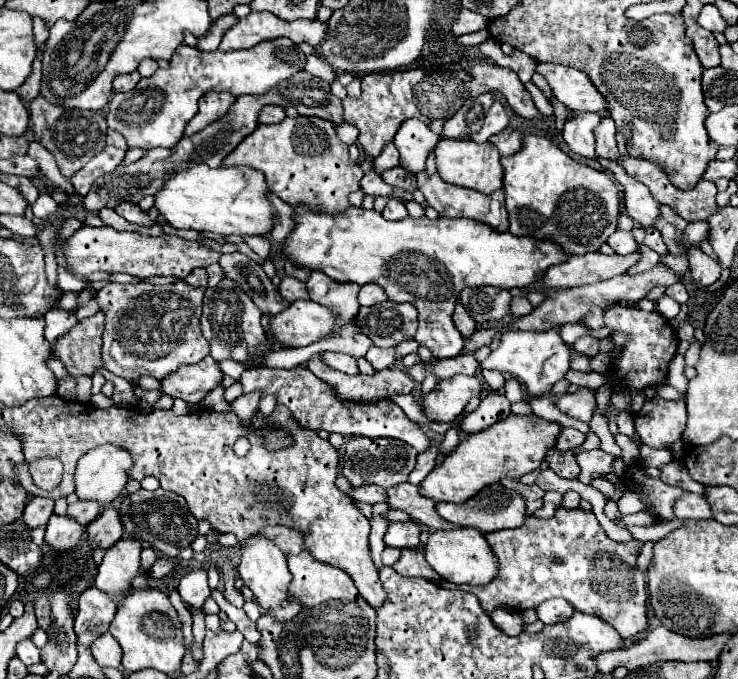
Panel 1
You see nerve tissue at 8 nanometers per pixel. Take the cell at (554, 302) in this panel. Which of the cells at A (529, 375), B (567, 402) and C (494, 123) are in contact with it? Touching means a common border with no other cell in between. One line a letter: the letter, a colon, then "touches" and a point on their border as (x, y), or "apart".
A: touches (533, 331)
B: apart
C: apart

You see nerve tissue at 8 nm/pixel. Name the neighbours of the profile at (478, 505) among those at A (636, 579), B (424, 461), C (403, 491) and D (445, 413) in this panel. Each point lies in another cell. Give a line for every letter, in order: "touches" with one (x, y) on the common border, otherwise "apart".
A: touches (507, 528)
B: apart
C: touches (440, 516)
D: apart

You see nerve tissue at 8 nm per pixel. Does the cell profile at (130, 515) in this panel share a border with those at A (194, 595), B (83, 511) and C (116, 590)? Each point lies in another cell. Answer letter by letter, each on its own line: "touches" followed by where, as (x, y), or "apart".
A: apart
B: apart
C: touches (132, 537)

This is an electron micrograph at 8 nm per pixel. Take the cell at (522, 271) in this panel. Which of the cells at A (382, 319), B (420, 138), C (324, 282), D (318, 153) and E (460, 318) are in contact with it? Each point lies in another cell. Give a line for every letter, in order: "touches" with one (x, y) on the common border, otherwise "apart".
A: touches (412, 305)
B: apart
C: touches (334, 279)
D: touches (320, 208)
E: touches (454, 322)

